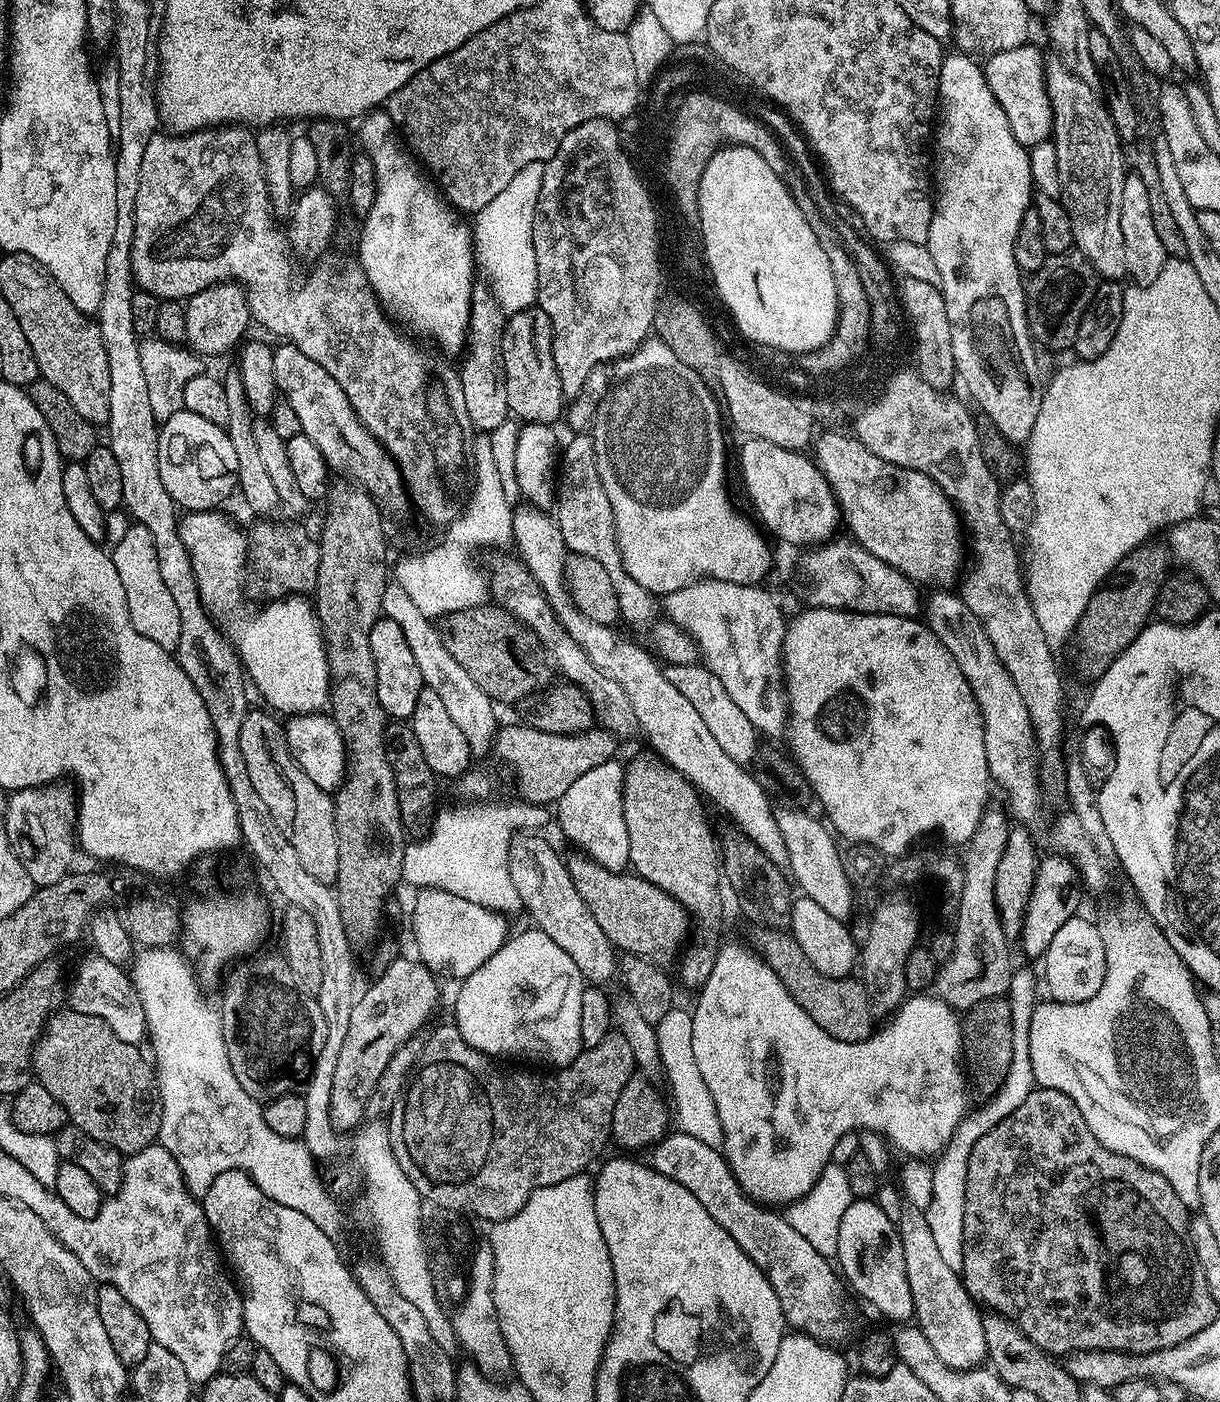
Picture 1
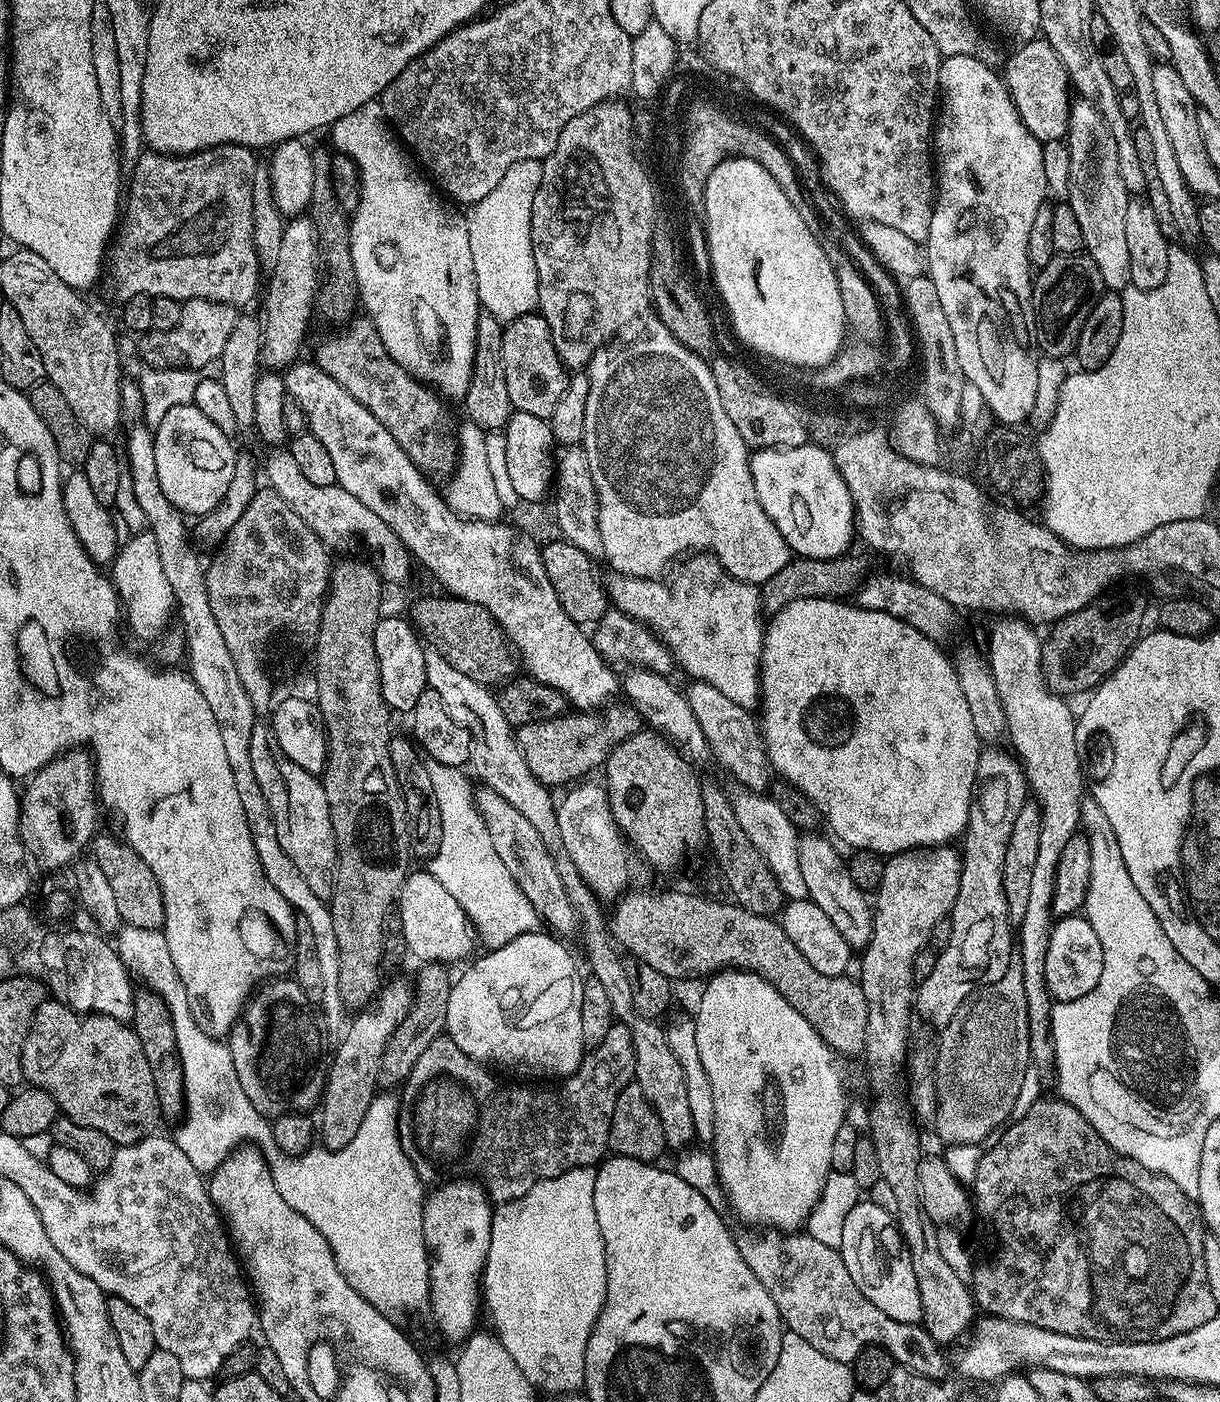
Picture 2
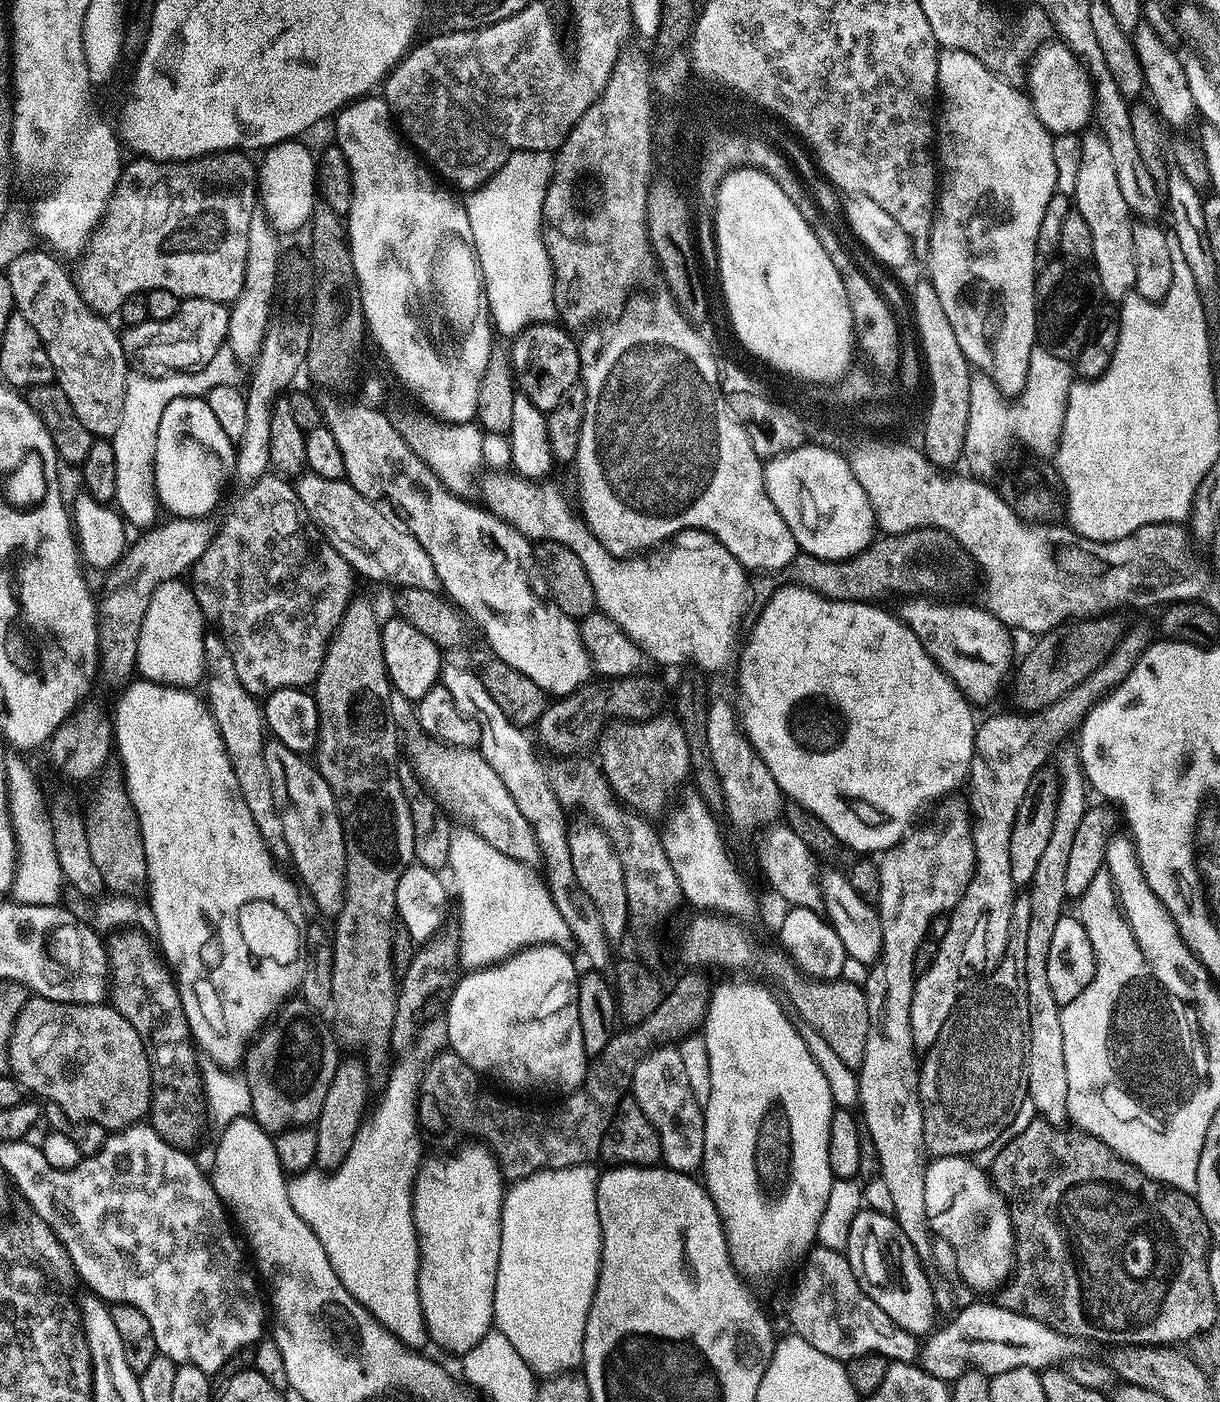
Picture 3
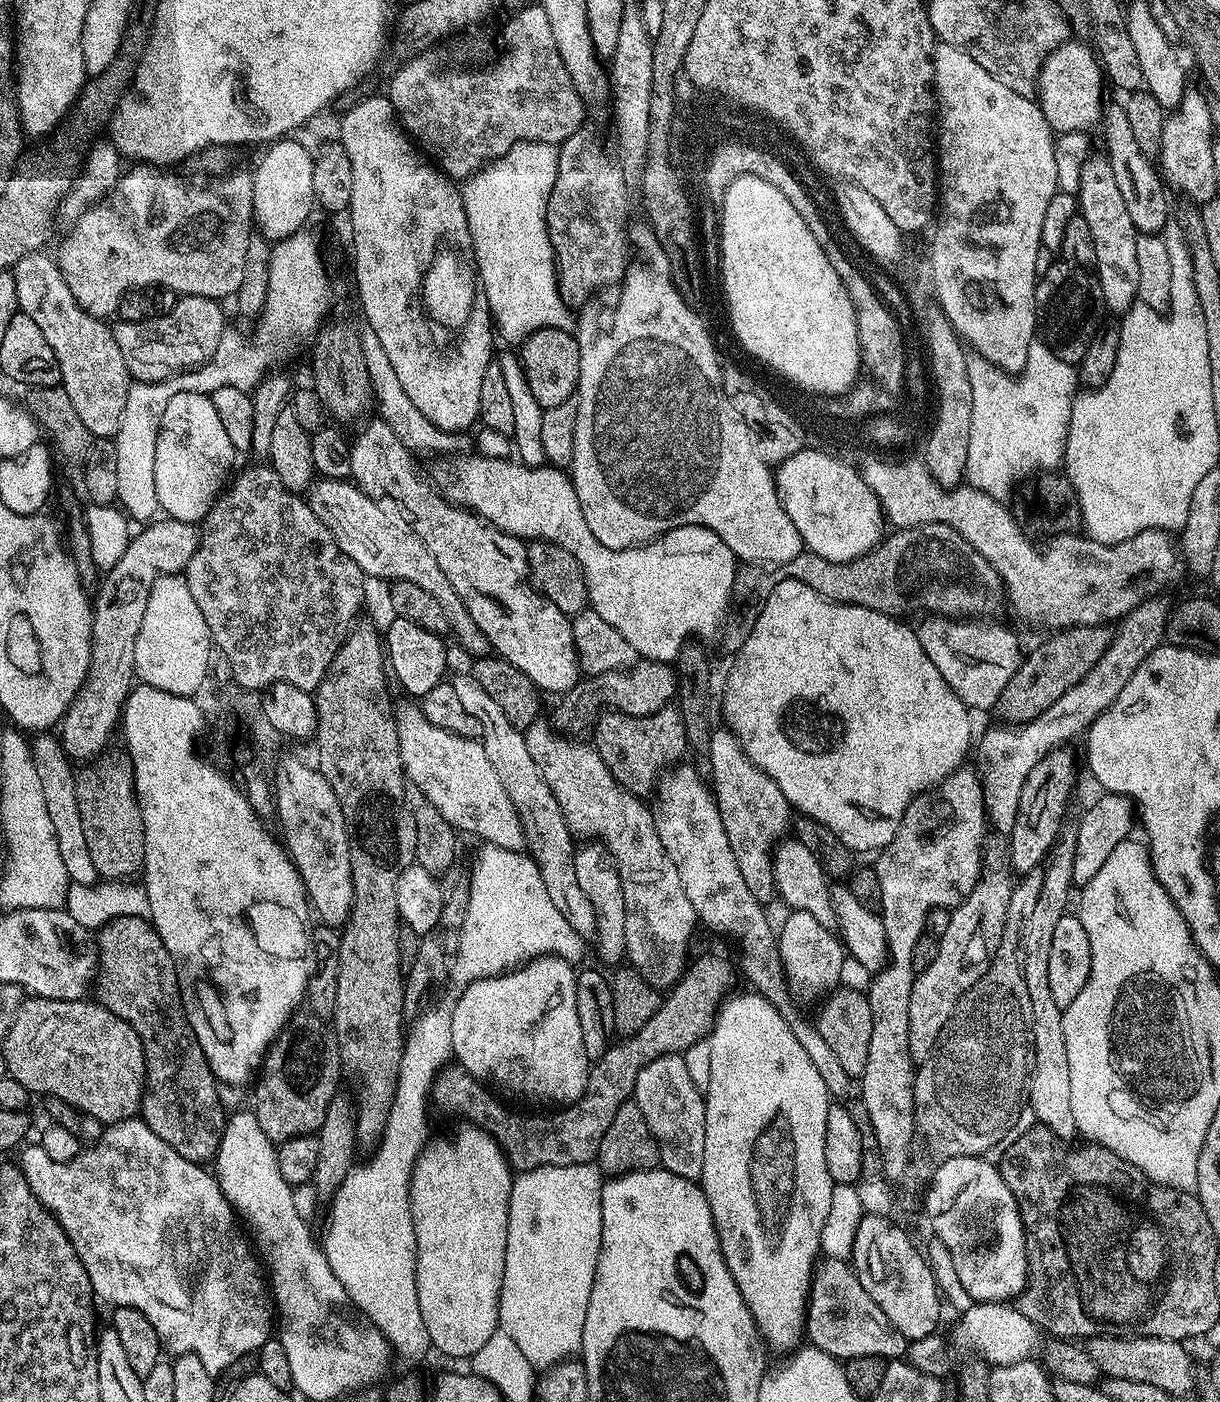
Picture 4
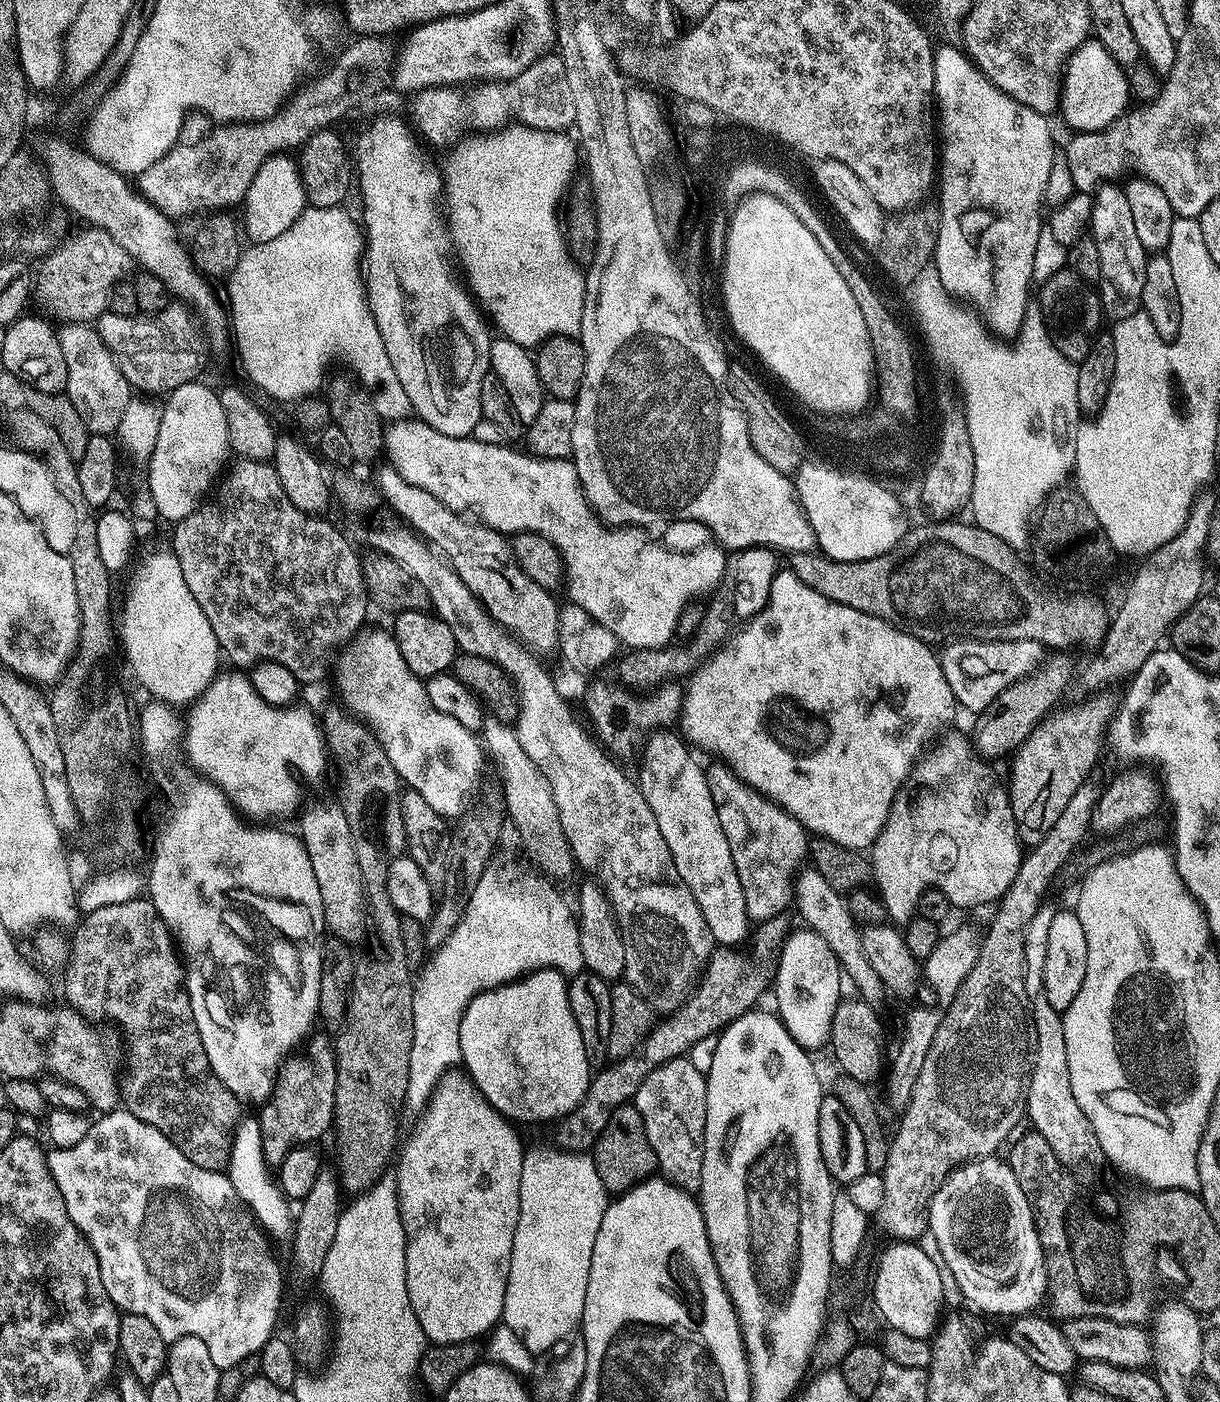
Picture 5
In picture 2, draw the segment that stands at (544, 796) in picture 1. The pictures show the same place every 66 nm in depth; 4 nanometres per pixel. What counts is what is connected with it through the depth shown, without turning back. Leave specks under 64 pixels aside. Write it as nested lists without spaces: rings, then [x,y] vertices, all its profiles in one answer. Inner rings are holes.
[[[631,706],[624,708],[605,707],[603,710],[572,710],[553,719],[527,723],[515,729],[520,750],[531,770],[541,784],[555,788],[584,778],[587,772],[603,769],[608,756],[619,744],[641,731],[642,721],[638,710]]]

